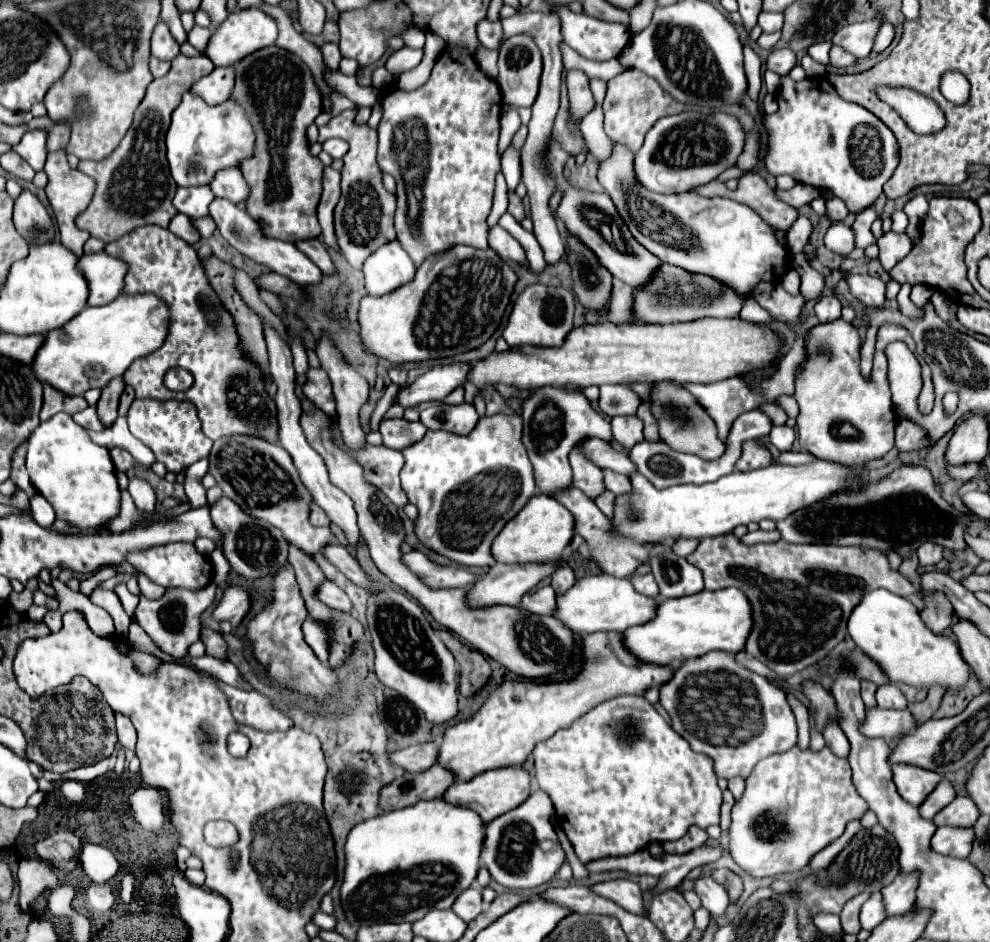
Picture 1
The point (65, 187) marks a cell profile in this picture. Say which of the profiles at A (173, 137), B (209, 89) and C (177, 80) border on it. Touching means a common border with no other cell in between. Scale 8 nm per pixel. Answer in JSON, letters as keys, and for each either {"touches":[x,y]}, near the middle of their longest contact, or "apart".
{"A":"apart","B":"apart","C":{"touches":[89,202]}}

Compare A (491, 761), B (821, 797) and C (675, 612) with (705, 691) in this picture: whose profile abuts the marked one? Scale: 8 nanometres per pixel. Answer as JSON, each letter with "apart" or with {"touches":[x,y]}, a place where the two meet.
{"A":{"touches":[670,677]},"B":{"touches":[769,755]},"C":{"touches":[707,653]}}

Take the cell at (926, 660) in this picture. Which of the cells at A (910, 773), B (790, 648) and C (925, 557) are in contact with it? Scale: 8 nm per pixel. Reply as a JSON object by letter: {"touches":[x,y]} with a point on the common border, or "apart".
{"A":"apart","B":{"touches":[863,596]},"C":"apart"}

